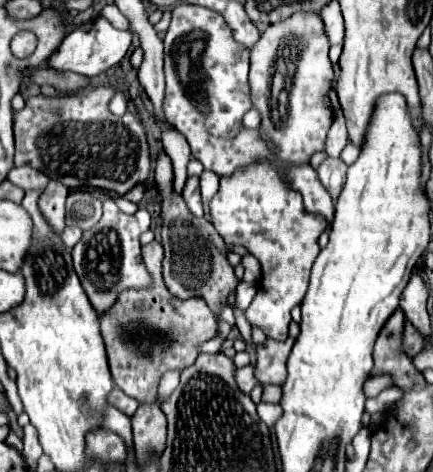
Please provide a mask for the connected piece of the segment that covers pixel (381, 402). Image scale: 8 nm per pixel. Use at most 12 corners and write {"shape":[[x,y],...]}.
{"shape":[[396,387],[385,389],[366,400],[371,415],[385,411],[401,397]]}

